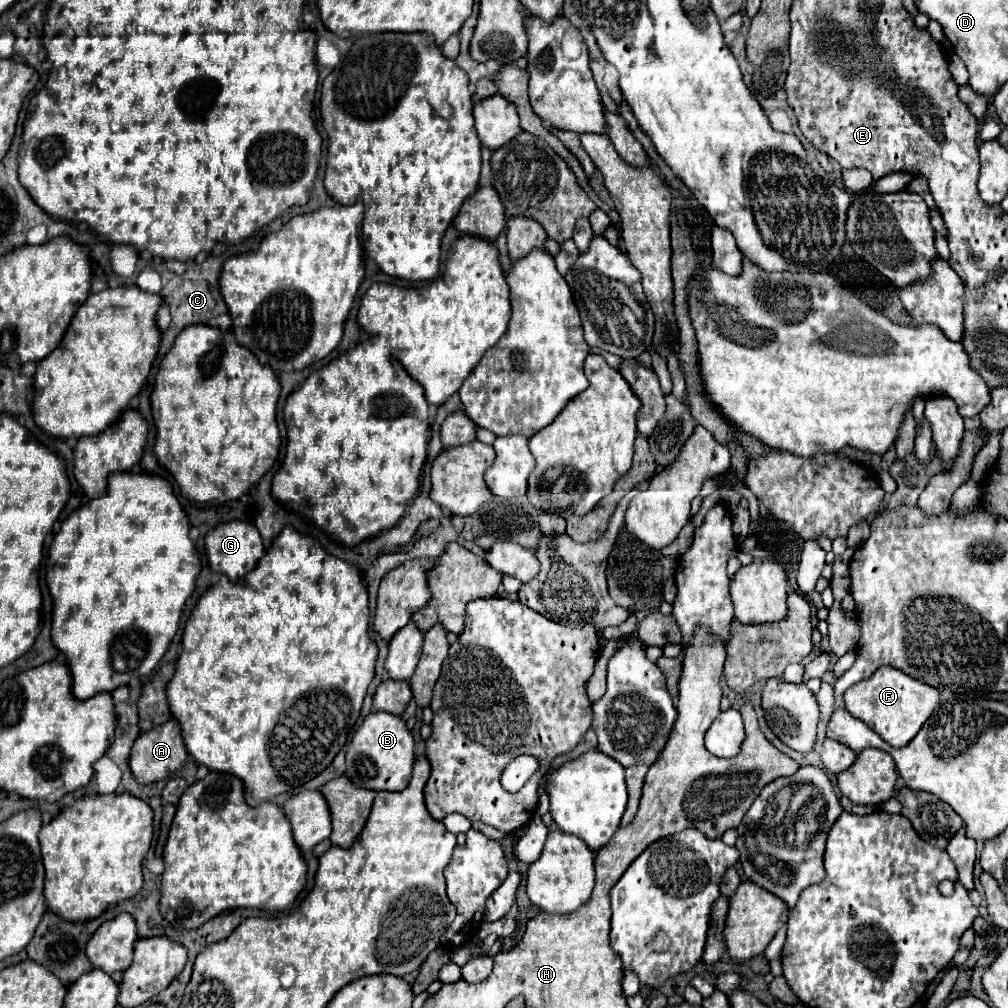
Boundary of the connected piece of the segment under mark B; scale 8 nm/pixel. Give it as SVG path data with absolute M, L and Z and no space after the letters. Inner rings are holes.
M372 711L356 729L346 751L346 775L358 787L372 791L402 791L414 765L414 739L406 721L398 715Z

